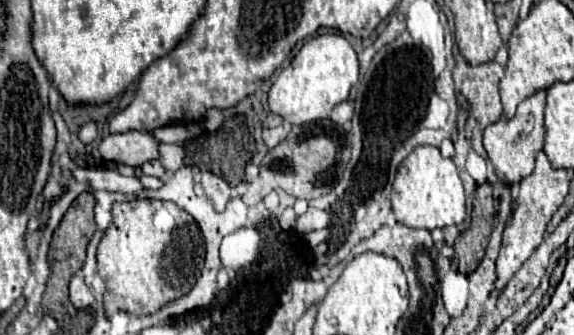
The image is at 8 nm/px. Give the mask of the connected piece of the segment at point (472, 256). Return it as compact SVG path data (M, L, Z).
M483 183L475 191L471 227L467 231L463 231L453 243L453 249L457 253L459 273L469 275L481 263L481 259L485 255L489 235L493 231L493 219L495 219L493 189L491 189L489 183Z

